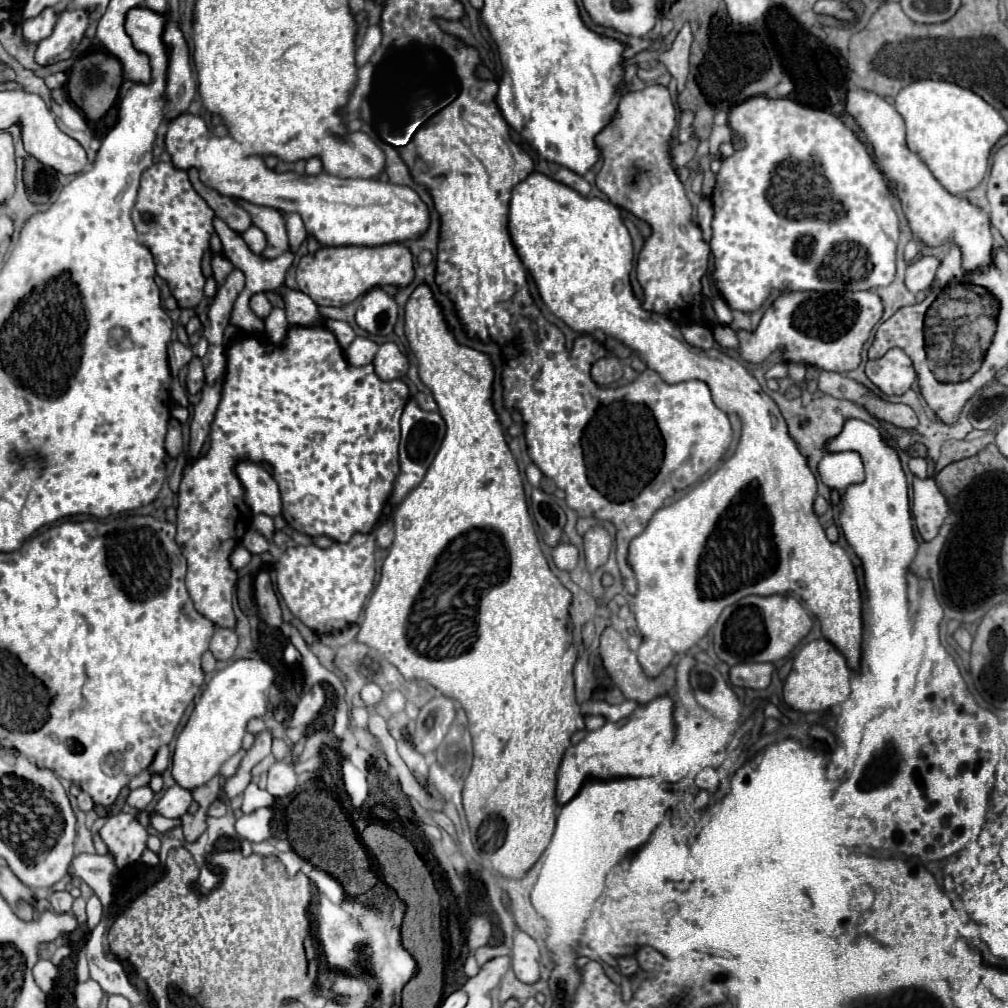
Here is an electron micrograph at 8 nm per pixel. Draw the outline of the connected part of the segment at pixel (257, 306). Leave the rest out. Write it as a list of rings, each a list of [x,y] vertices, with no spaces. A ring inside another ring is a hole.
[[[255,294],[255,296],[251,298],[251,310],[253,310],[261,320],[265,320],[265,318],[269,316],[269,310],[273,310],[273,306],[269,304],[269,300],[267,300],[265,294]]]

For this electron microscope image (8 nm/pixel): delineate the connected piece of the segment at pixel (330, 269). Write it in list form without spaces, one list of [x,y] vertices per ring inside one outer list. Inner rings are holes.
[[[393,242],[383,246],[323,246],[315,254],[301,258],[297,266],[297,286],[317,306],[345,308],[373,286],[405,288],[413,282],[413,254],[405,244]]]

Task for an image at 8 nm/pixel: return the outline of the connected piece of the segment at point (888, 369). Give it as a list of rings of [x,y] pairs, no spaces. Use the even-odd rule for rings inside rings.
[[[891,348],[877,360],[867,360],[865,374],[883,394],[905,394],[917,380],[913,362],[901,348]]]

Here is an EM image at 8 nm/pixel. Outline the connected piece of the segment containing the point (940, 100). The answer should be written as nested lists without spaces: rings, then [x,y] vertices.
[[[919,80],[919,82],[909,84],[907,88],[903,88],[897,94],[895,110],[905,120],[909,150],[919,154],[919,158],[925,162],[925,166],[929,166],[929,170],[937,178],[937,182],[941,182],[941,186],[945,190],[949,190],[951,194],[963,194],[981,184],[981,180],[987,172],[987,166],[989,166],[991,148],[1007,132],[1005,120],[1001,118],[1001,114],[997,110],[993,110],[993,106],[989,106],[981,96],[973,94],[971,90],[945,82],[945,80],[937,80],[937,82]]]

